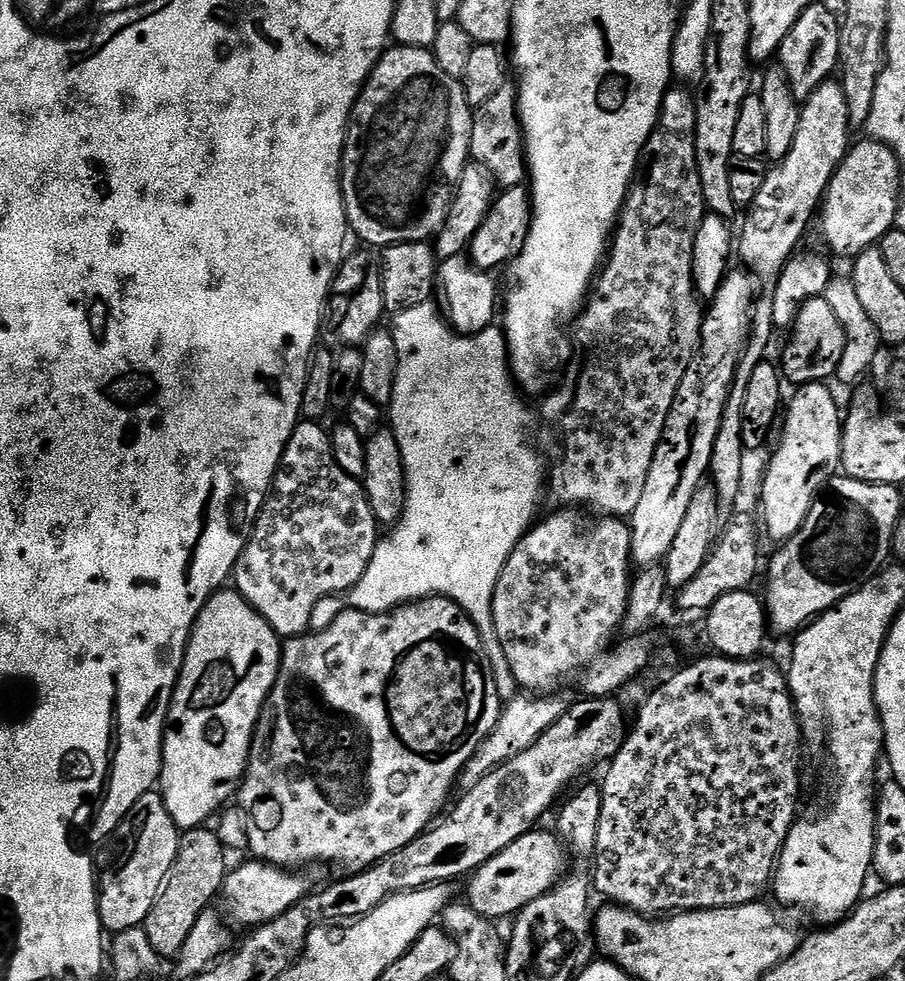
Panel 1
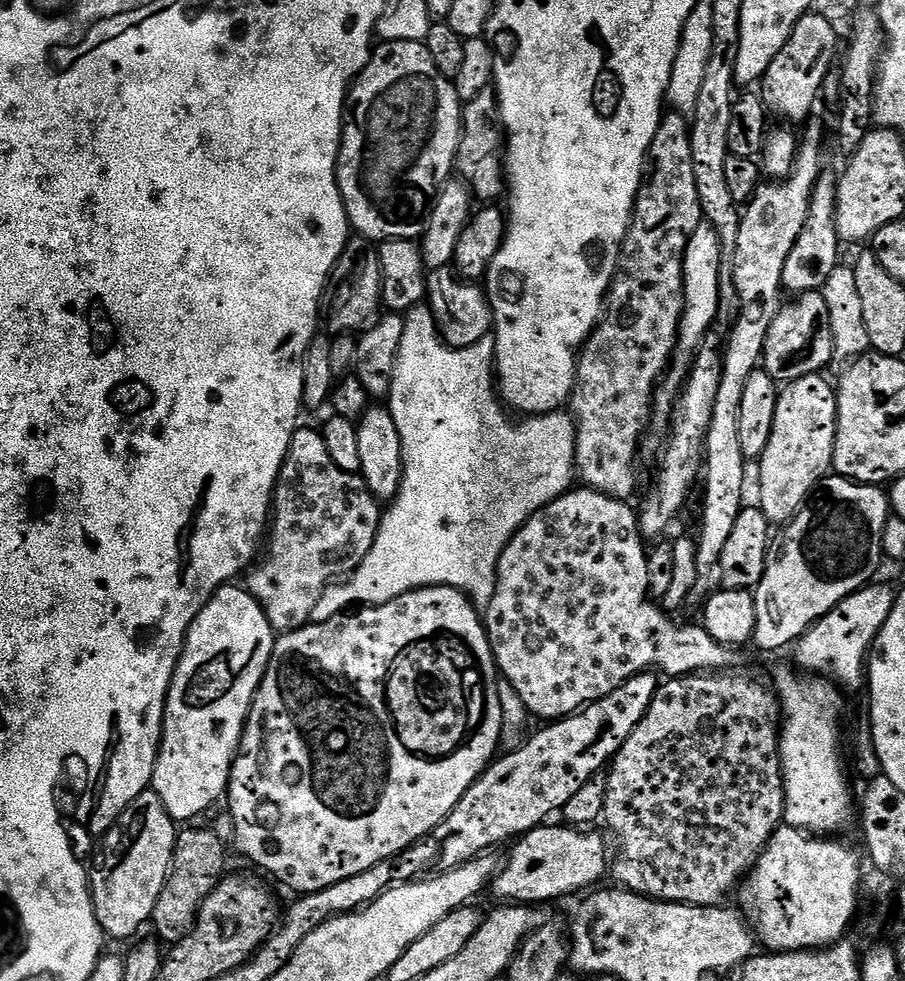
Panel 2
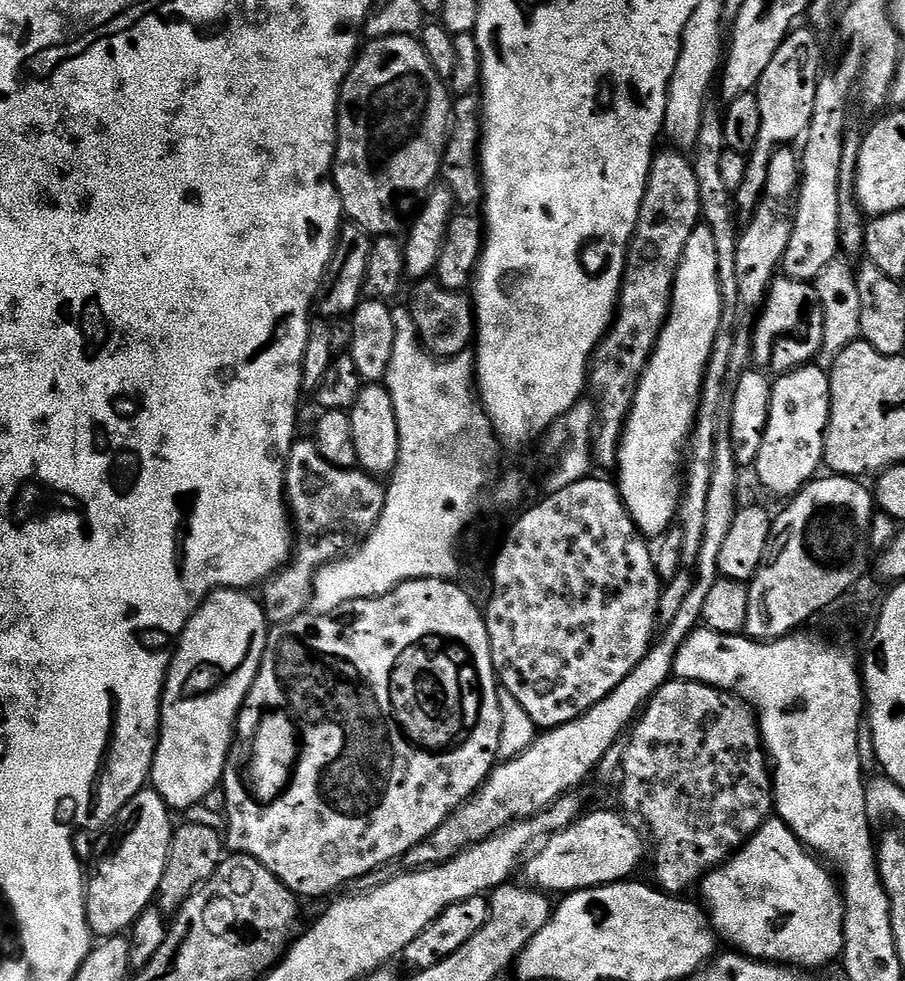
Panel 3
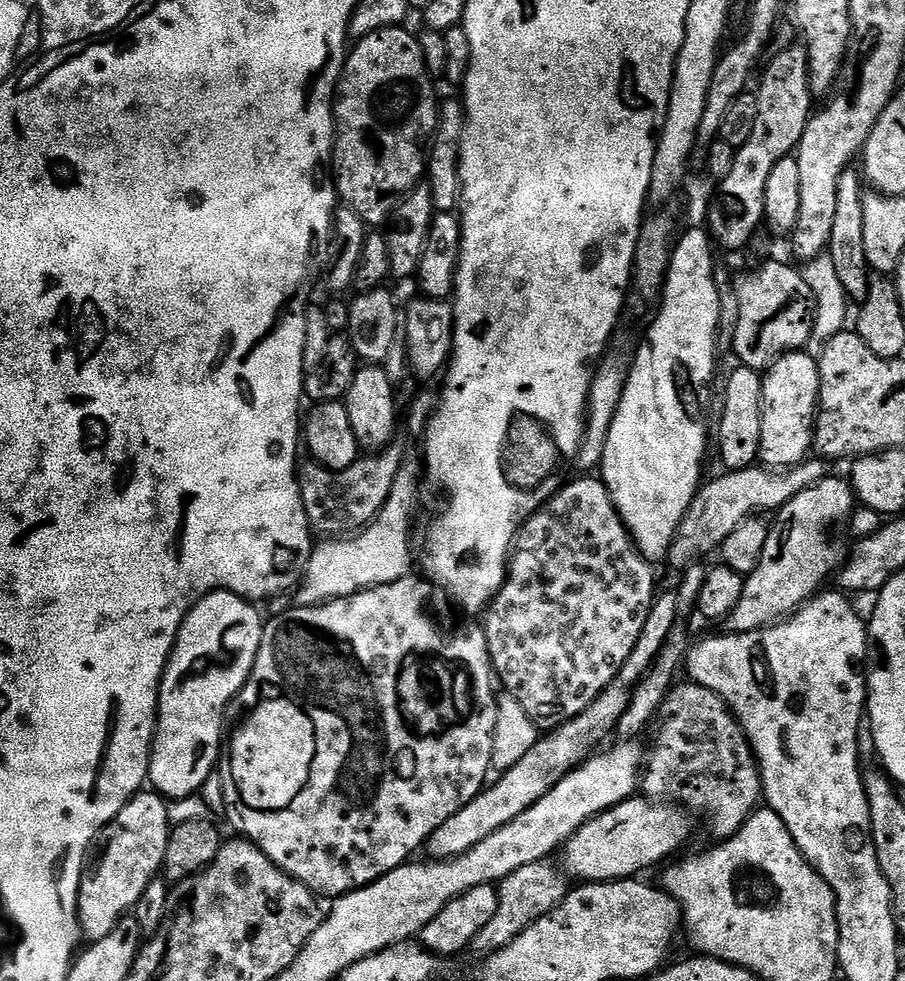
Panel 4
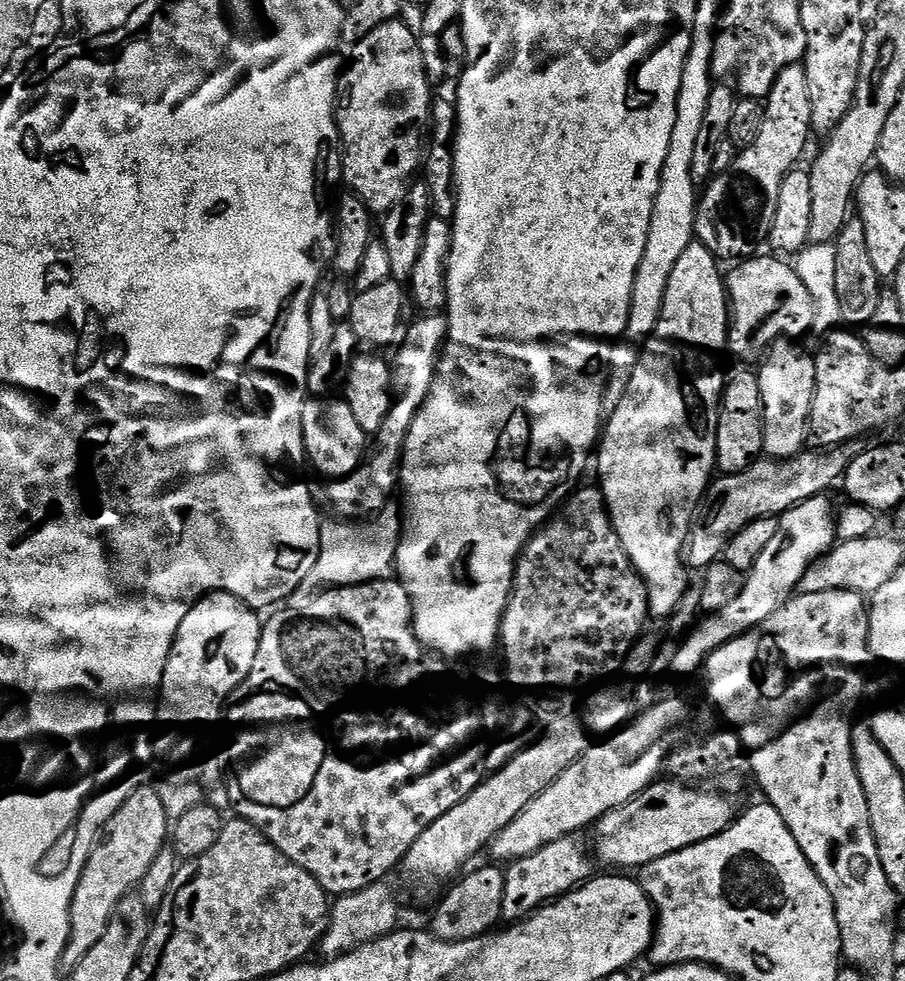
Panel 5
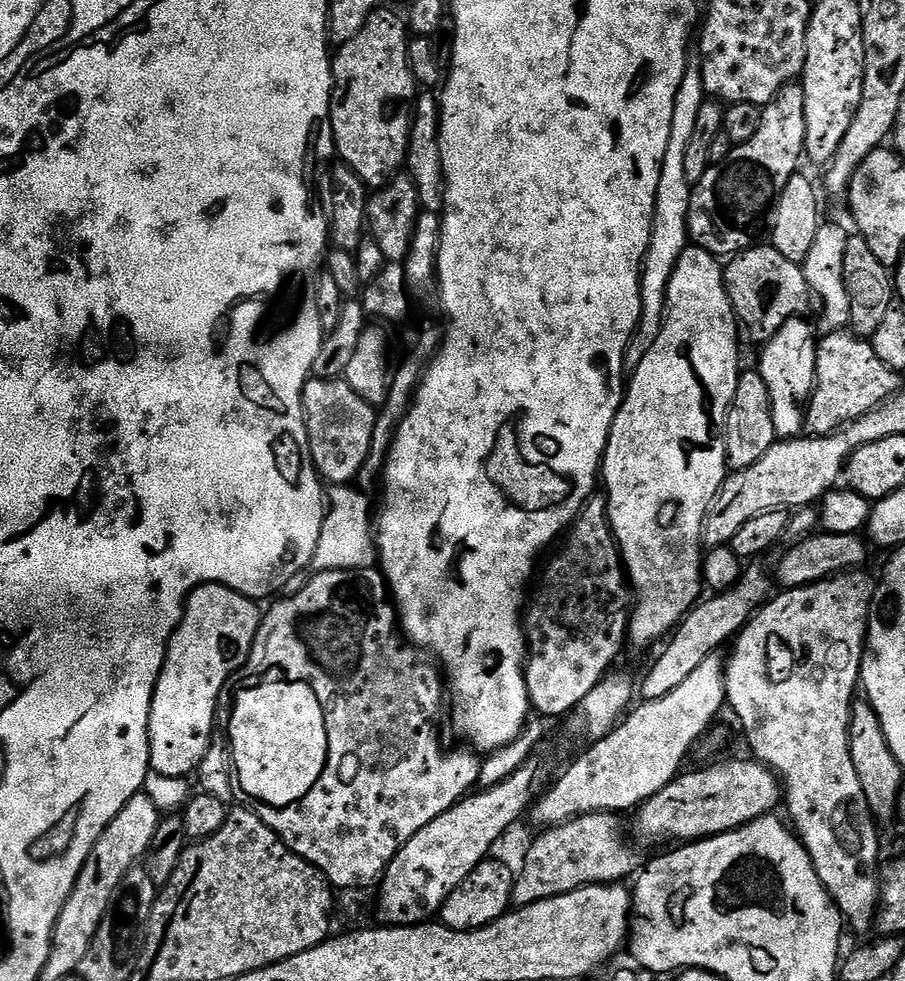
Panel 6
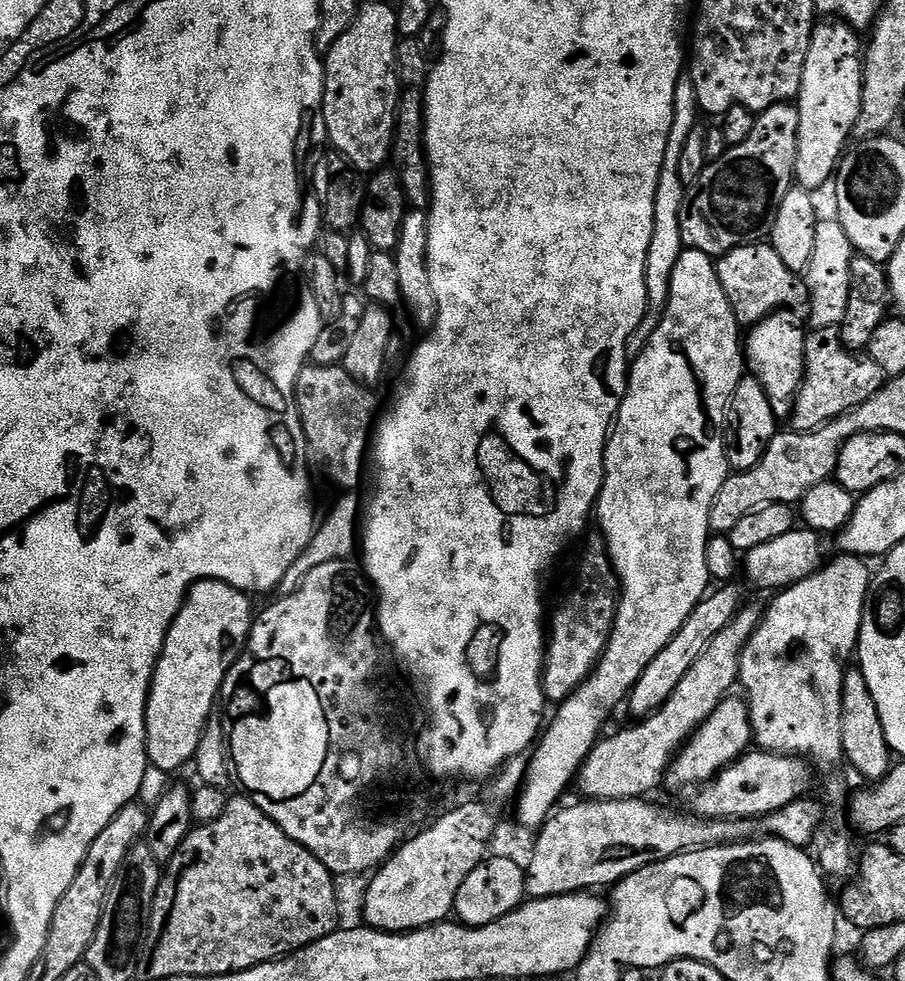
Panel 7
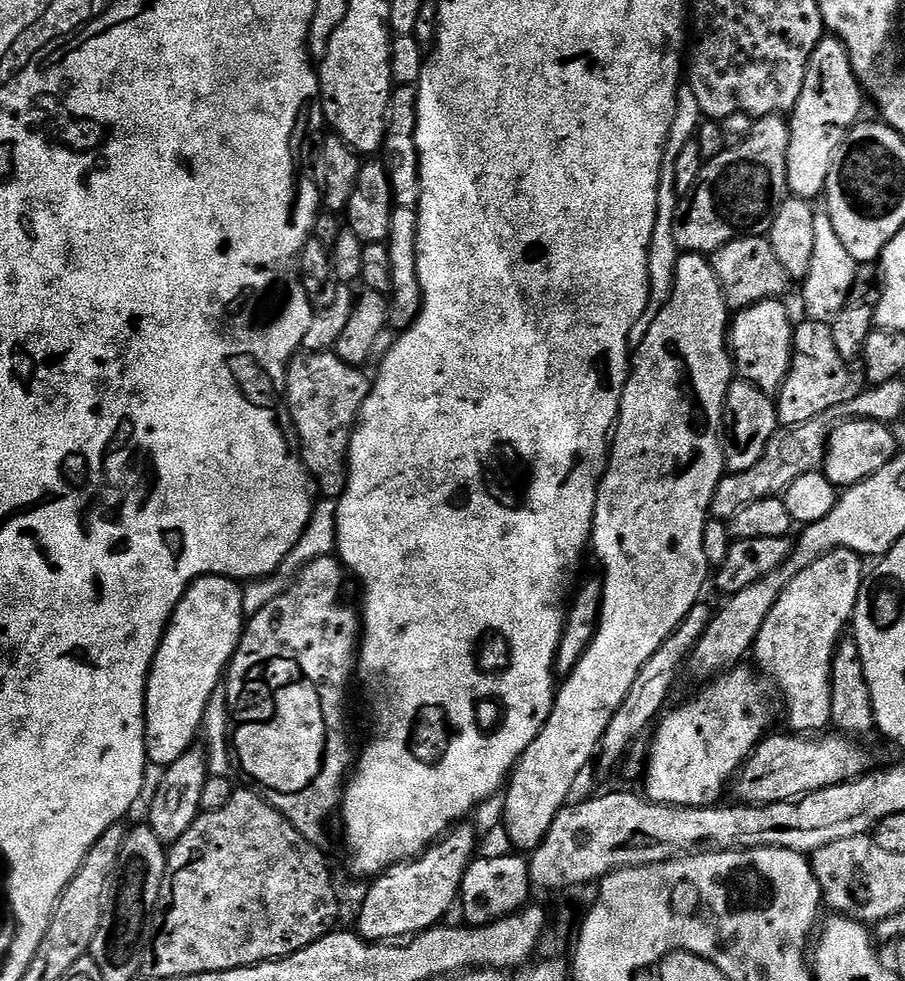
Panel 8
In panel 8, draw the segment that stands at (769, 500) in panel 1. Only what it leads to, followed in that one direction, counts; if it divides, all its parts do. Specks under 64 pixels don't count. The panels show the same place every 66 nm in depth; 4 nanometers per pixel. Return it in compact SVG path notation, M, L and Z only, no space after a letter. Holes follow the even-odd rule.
M780 298L763 300L749 308L739 309L730 320L728 346L735 375L769 394L779 393L792 365L794 319L784 302Z

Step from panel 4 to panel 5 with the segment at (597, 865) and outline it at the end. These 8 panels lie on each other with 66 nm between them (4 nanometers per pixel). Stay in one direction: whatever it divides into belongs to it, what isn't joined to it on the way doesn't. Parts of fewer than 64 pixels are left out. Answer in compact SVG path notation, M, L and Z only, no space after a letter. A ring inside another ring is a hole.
M661 778L647 788L645 792L639 792L630 802L626 802L621 808L615 808L612 812L607 812L604 816L601 816L594 825L594 833L596 832L596 844L594 840L594 856L597 861L600 860L604 864L609 864L609 869L612 870L639 870L646 867L650 862L654 862L658 858L666 858L666 854L674 854L678 850L686 850L690 846L694 846L698 842L706 842L706 838L714 838L718 834L722 834L729 828L733 820L738 815L738 808L735 808L731 804L727 795L721 794L715 790L705 790L700 786L689 786L687 784L681 784L671 778Z

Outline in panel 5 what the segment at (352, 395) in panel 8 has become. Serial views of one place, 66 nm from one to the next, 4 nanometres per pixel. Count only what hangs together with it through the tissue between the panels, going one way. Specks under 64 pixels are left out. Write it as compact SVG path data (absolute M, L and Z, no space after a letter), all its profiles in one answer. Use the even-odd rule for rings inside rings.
M328 394L323 398L305 399L302 410L302 434L304 435L304 455L307 463L312 464L327 478L349 476L364 460L370 444L369 433L358 426L354 410L350 410L347 399L335 400Z

